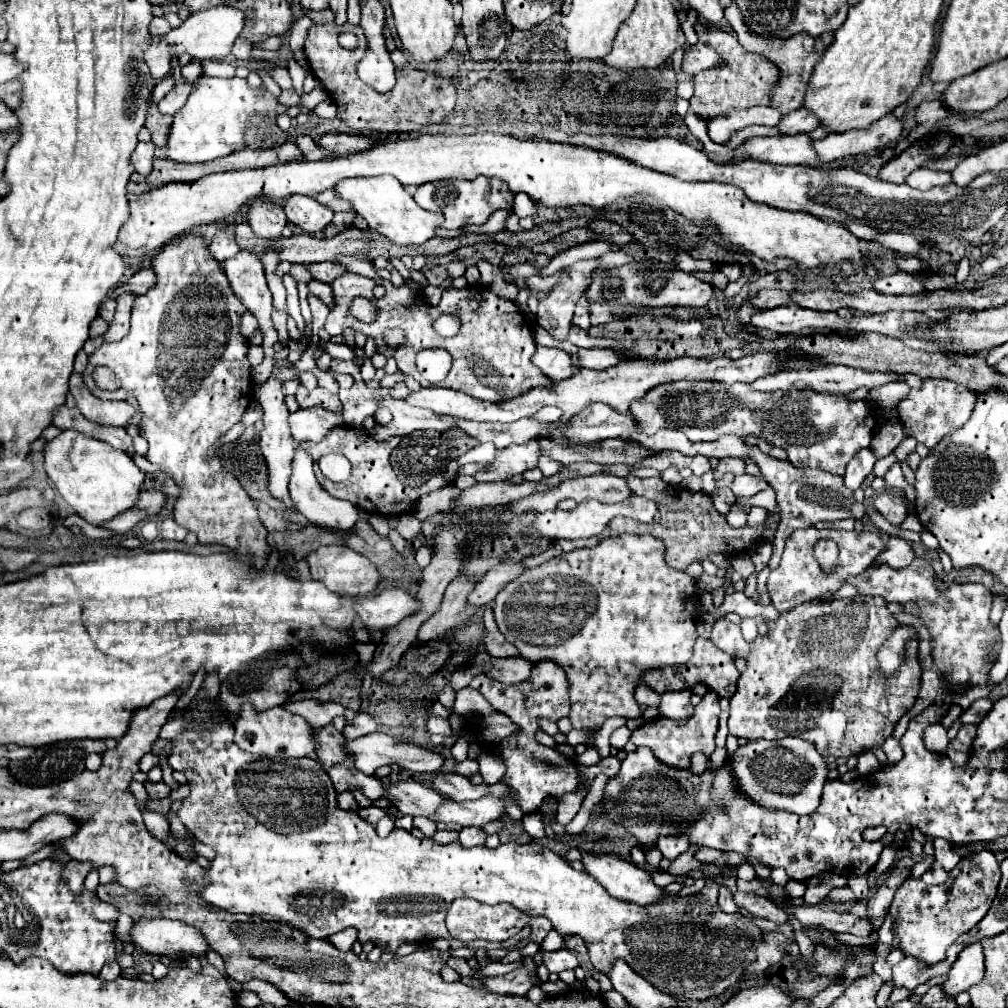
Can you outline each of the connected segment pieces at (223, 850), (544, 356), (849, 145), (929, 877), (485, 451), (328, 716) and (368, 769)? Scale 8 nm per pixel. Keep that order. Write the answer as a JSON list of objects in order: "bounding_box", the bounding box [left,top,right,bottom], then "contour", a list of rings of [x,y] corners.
[{"bounding_box":[168,703,762,1001],"contour":[[[198,703],[196,707],[192,707],[188,713],[186,713],[186,719],[188,721],[204,721],[206,723],[206,729],[208,731],[186,731],[186,733],[180,733],[174,737],[176,741],[176,747],[174,747],[174,753],[172,757],[168,759],[170,767],[172,769],[180,769],[186,779],[188,779],[188,787],[190,787],[190,795],[182,801],[178,815],[181,818],[182,823],[186,825],[186,829],[198,839],[202,841],[204,845],[212,847],[216,851],[216,857],[210,861],[210,867],[206,867],[206,875],[210,879],[210,883],[202,885],[200,891],[198,891],[198,897],[208,901],[210,905],[214,907],[220,907],[220,909],[228,909],[232,913],[246,913],[246,915],[258,915],[260,919],[264,921],[280,921],[280,923],[288,923],[290,927],[296,927],[300,931],[304,931],[308,937],[316,937],[316,939],[328,939],[330,935],[346,929],[346,927],[354,927],[358,929],[358,941],[360,943],[366,943],[366,941],[372,941],[376,947],[380,947],[384,953],[396,953],[396,949],[402,945],[402,943],[418,943],[418,941],[434,941],[434,939],[440,939],[444,937],[444,915],[446,915],[446,909],[448,909],[448,903],[452,903],[452,899],[456,897],[472,897],[476,901],[484,901],[484,903],[512,903],[516,909],[520,909],[522,913],[528,913],[530,917],[548,917],[554,925],[554,929],[564,937],[564,935],[578,935],[584,939],[586,947],[588,947],[588,955],[590,955],[590,961],[592,965],[602,971],[602,973],[608,973],[610,969],[610,963],[612,959],[620,957],[624,959],[638,975],[642,975],[646,981],[650,981],[656,989],[664,991],[666,995],[672,995],[672,997],[680,997],[680,999],[686,999],[686,1001],[704,1001],[716,993],[720,993],[722,989],[726,987],[732,987],[744,967],[748,965],[748,961],[754,959],[754,949],[756,949],[756,941],[758,941],[758,935],[762,935],[762,931],[758,933],[758,929],[754,929],[752,925],[744,923],[744,921],[738,921],[738,929],[744,931],[744,933],[750,933],[754,939],[730,939],[726,927],[730,923],[734,923],[734,917],[722,913],[718,907],[710,907],[716,899],[714,895],[708,893],[708,885],[700,891],[700,895],[696,897],[694,893],[692,895],[684,895],[684,897],[674,897],[666,903],[656,903],[656,905],[648,905],[648,907],[640,907],[640,905],[634,905],[634,903],[626,903],[626,901],[618,901],[614,897],[608,895],[608,891],[604,891],[604,887],[588,873],[584,871],[576,871],[568,865],[568,861],[560,855],[556,855],[554,851],[538,845],[538,843],[528,843],[528,845],[518,845],[518,843],[506,843],[506,845],[498,845],[496,849],[490,849],[486,845],[480,845],[480,847],[472,847],[472,849],[466,849],[462,847],[458,841],[450,843],[450,845],[438,845],[434,843],[432,839],[416,839],[412,833],[404,831],[404,829],[394,829],[386,839],[380,839],[374,831],[374,825],[370,825],[366,819],[362,819],[358,813],[354,811],[344,811],[340,809],[338,805],[338,793],[328,777],[328,773],[324,771],[324,767],[320,765],[320,761],[316,759],[308,759],[308,757],[302,757],[302,759],[268,759],[268,757],[256,757],[252,753],[246,753],[242,751],[240,747],[236,747],[234,743],[234,725],[232,723],[226,723],[222,721],[220,725],[218,723],[212,723],[210,721],[210,715],[212,715],[212,709],[216,709],[214,703]]]},{"bounding_box":[532,347,576,383],"contour":[[[538,347],[532,361],[536,367],[542,369],[544,375],[548,375],[552,379],[552,383],[564,381],[564,379],[572,377],[572,373],[576,371],[576,367],[572,365],[572,357],[558,347],[552,347],[552,349]]]},{"bounding_box":[814,111,904,163],"contour":[[[892,111],[874,121],[866,129],[850,129],[848,133],[832,133],[822,141],[814,141],[814,149],[818,151],[824,163],[832,163],[840,157],[858,155],[874,147],[886,147],[890,141],[900,137],[904,129],[904,119],[896,117]]]},{"bounding_box":[920,863,946,885],"contour":[[[934,863],[922,877],[920,877],[924,883],[928,883],[928,885],[938,885],[938,883],[944,883],[944,879],[946,879],[946,871],[938,865],[938,863]]]},{"bounding_box":[458,443,496,465],"contour":[[[483,443],[458,458],[458,465],[472,462],[492,462],[495,459],[496,447],[493,443]]]},{"bounding_box":[286,699,348,729],"contour":[[[312,699],[290,703],[290,705],[286,705],[286,709],[290,713],[304,717],[314,729],[322,729],[324,725],[332,723],[334,717],[344,717],[344,713],[348,711],[348,707],[344,707],[340,703],[318,703]]]},{"bounding_box":[346,733,446,775],"contour":[[[370,733],[370,735],[364,735],[364,737],[358,737],[354,741],[346,741],[346,749],[350,753],[354,753],[354,759],[356,759],[356,769],[366,773],[366,775],[374,775],[378,767],[382,765],[400,765],[404,769],[410,769],[413,773],[437,773],[440,772],[446,758],[439,752],[432,749],[424,749],[416,747],[416,745],[410,745],[410,743],[402,743],[398,741],[396,737],[390,737],[386,733]]]}]

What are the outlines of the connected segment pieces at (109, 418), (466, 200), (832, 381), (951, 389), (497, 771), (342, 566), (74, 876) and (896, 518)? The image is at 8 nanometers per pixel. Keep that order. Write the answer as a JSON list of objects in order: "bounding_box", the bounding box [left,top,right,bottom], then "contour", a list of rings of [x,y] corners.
[{"bounding_box":[70,373,136,427],"contour":[[[72,373],[70,377],[70,393],[82,415],[98,425],[126,427],[128,421],[136,415],[136,407],[126,401],[102,401],[94,397],[78,373]]]},{"bounding_box":[414,177,514,229],"contour":[[[478,177],[474,181],[434,181],[434,183],[424,183],[418,187],[414,199],[420,203],[426,211],[440,211],[444,213],[444,223],[442,227],[456,229],[464,225],[482,225],[486,219],[496,211],[496,209],[508,209],[508,196],[514,197],[506,183],[498,179],[486,179]]]},{"bounding_box":[750,365,894,395],"contour":[[[830,365],[830,367],[822,367],[822,369],[798,369],[798,371],[782,371],[776,375],[768,375],[768,377],[760,377],[754,383],[750,383],[750,387],[754,391],[788,391],[788,389],[812,389],[812,391],[820,391],[820,393],[836,393],[836,395],[846,395],[850,391],[856,391],[860,387],[866,389],[874,389],[880,387],[884,383],[894,381],[892,373],[878,373],[878,371],[864,371],[864,369],[852,369],[846,365]]]},{"bounding_box":[898,379,978,449],"contour":[[[922,379],[920,389],[910,389],[908,397],[898,403],[898,417],[904,421],[904,429],[910,431],[910,435],[928,445],[928,449],[934,449],[934,445],[962,427],[968,419],[978,401],[978,395],[970,389],[964,389],[960,383],[944,381],[944,379]]]},{"bounding_box":[478,753,504,785],"contour":[[[482,753],[478,757],[478,763],[480,763],[480,775],[484,777],[484,783],[486,785],[494,785],[494,783],[498,783],[502,779],[504,765],[496,759],[496,755]]]},{"bounding_box":[306,545,380,595],"contour":[[[328,545],[328,547],[318,547],[316,551],[308,553],[306,557],[312,579],[322,581],[330,591],[334,593],[342,593],[342,595],[366,595],[372,593],[376,583],[380,581],[380,573],[378,569],[362,555],[358,555],[356,551],[344,547],[344,545]]]},{"bounding_box":[62,861,90,897],"contour":[[[68,861],[62,865],[62,881],[70,887],[74,897],[80,897],[80,893],[84,891],[84,877],[88,875],[90,863],[76,863],[76,861]]]},{"bounding_box":[874,493,906,525],"contour":[[[878,493],[874,497],[874,507],[894,525],[900,525],[906,519],[906,505],[900,495],[890,493]]]}]

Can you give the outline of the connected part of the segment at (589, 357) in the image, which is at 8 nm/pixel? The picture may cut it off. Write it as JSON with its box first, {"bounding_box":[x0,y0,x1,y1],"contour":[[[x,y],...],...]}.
{"bounding_box":[578,349,622,371],"contour":[[[578,349],[578,355],[580,355],[580,367],[594,371],[604,371],[622,361],[622,357],[612,349]]]}

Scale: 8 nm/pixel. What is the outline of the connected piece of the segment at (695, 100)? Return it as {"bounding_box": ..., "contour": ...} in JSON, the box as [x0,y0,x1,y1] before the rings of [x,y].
{"bounding_box":[690,27,780,119],"contour":[[[710,27],[710,31],[716,33],[698,33],[698,41],[704,41],[716,49],[722,57],[722,65],[694,75],[694,95],[690,99],[690,109],[702,119],[710,119],[730,109],[750,109],[754,105],[760,105],[760,97],[772,95],[772,89],[780,79],[780,69],[776,69],[776,65],[772,65],[772,61],[766,57],[744,51],[732,33],[718,27]]]}

